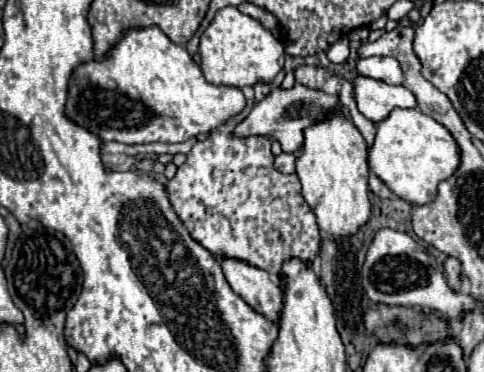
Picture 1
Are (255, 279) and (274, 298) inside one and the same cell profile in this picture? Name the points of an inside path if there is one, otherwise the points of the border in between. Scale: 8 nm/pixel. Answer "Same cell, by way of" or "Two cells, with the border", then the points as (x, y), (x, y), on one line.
Same cell, by way of (274, 295)

